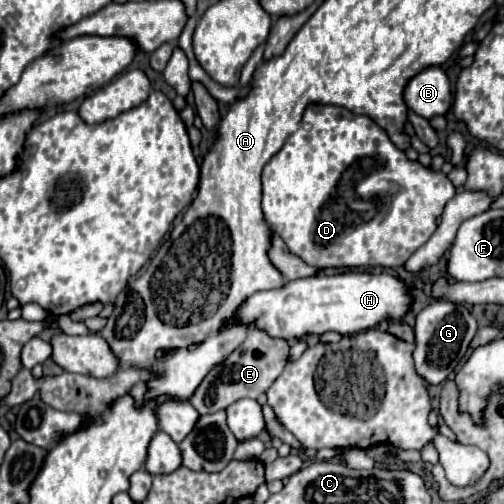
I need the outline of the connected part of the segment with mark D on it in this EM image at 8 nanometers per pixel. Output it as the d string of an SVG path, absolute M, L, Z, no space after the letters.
M309 105L303 113L301 119L301 127L291 133L285 141L285 145L281 147L281 151L277 151L267 165L263 167L261 173L261 185L263 185L263 197L261 197L261 209L263 215L267 219L267 223L273 227L275 233L279 233L279 237L285 241L287 249L297 255L299 259L303 259L307 265L315 267L315 269L333 269L333 267L383 267L383 269L395 269L401 267L415 249L419 249L435 231L437 227L437 217L443 213L445 203L455 195L455 187L449 181L449 177L441 171L433 171L429 167L423 167L419 161L411 161L407 159L407 155L393 145L393 141L389 139L389 135L367 115L353 115L349 109L345 107L337 107L337 105Z

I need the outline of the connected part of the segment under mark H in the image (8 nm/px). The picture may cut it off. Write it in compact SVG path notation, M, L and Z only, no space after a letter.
M345 273L345 275L313 275L305 279L293 279L287 281L279 289L269 291L257 291L251 297L247 297L235 315L235 323L245 325L249 329L261 329L269 337L277 339L303 339L307 335L323 335L325 331L337 331L341 335L353 335L359 331L367 331L371 327L377 327L387 317L391 319L403 319L411 305L411 297L405 291L405 283L389 273Z

